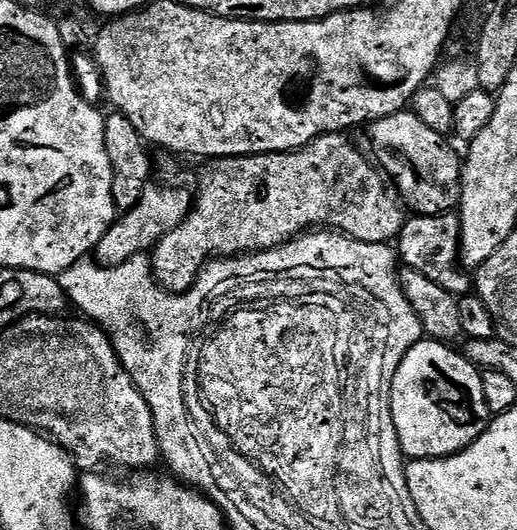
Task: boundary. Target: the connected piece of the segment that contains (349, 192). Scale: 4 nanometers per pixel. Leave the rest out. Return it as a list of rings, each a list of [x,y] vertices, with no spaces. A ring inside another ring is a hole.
[[[345,133],[321,134],[316,142],[310,142],[301,152],[290,150],[287,154],[217,159],[215,166],[218,167],[203,176],[198,194],[196,190],[190,215],[178,228],[165,234],[152,251],[154,278],[158,285],[173,294],[184,294],[194,289],[199,272],[211,260],[275,249],[311,228],[329,228],[361,242],[389,243],[397,239],[408,217],[403,203],[392,193],[381,169],[371,164],[368,158],[366,163],[365,156],[356,147],[349,146],[346,138]],[[330,150],[334,153],[334,163],[326,167]]]

